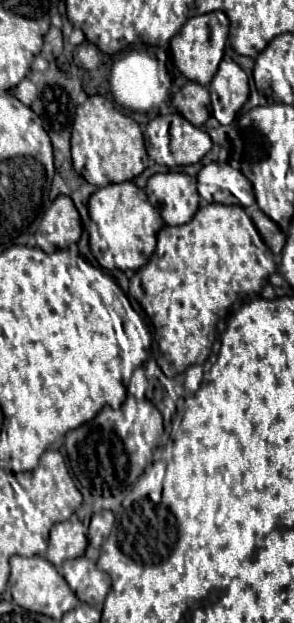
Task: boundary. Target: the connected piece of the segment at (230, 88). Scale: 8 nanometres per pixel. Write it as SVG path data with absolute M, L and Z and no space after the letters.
M224 57L209 92L212 115L220 124L229 125L240 116L249 97L248 75L230 57Z

